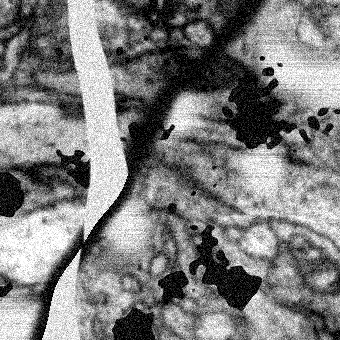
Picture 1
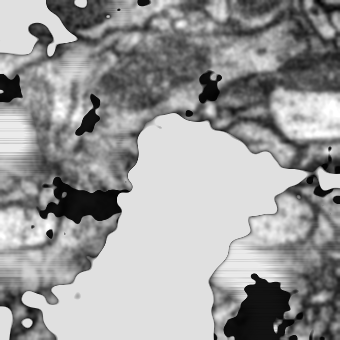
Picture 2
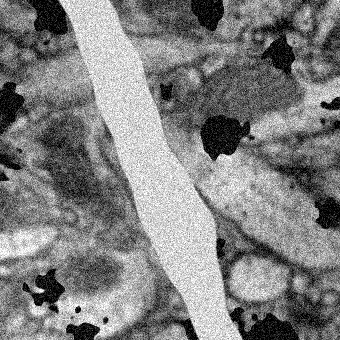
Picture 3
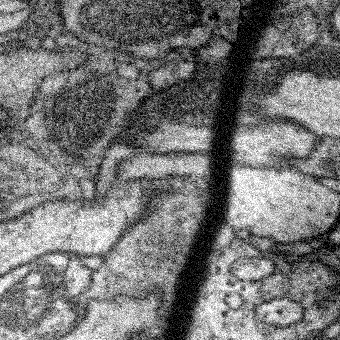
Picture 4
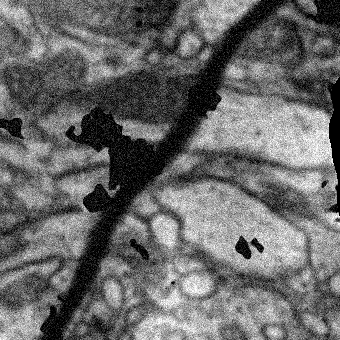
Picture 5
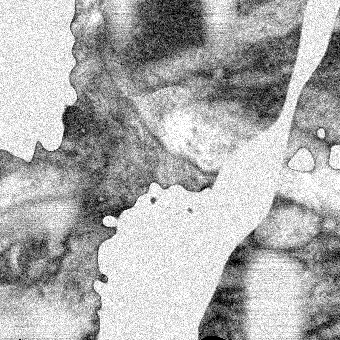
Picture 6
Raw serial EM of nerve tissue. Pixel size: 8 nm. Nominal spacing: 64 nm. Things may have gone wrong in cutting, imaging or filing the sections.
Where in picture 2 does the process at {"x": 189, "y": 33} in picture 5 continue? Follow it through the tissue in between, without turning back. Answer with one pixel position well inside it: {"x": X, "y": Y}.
{"x": 130, "y": 42}

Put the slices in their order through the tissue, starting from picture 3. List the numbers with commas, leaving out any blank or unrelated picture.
3, 6, 2, 4, 1, 5

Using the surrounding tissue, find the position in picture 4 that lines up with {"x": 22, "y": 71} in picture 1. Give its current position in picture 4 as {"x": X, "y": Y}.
{"x": 310, "y": 36}

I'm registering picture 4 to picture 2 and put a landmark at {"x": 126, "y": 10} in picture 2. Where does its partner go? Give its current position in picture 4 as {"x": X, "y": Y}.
{"x": 202, "y": 26}

